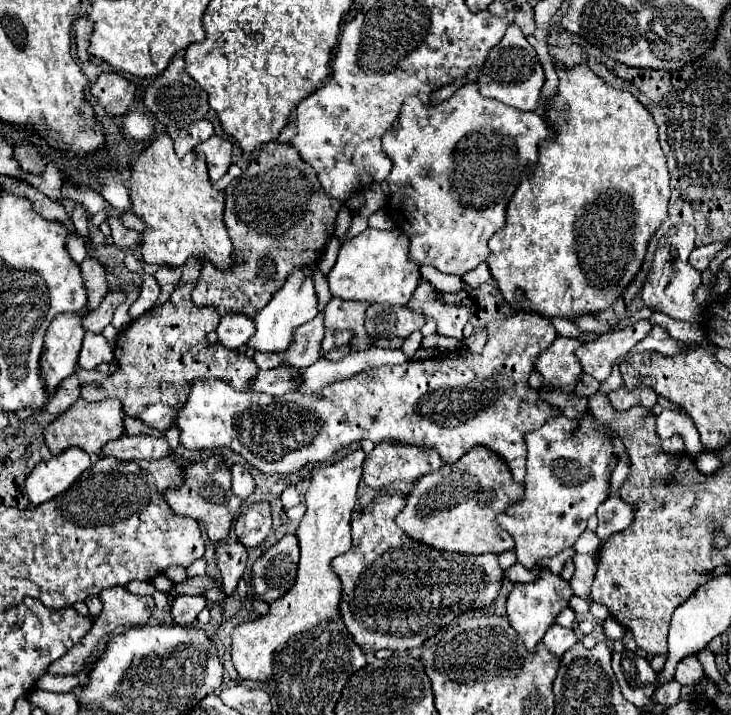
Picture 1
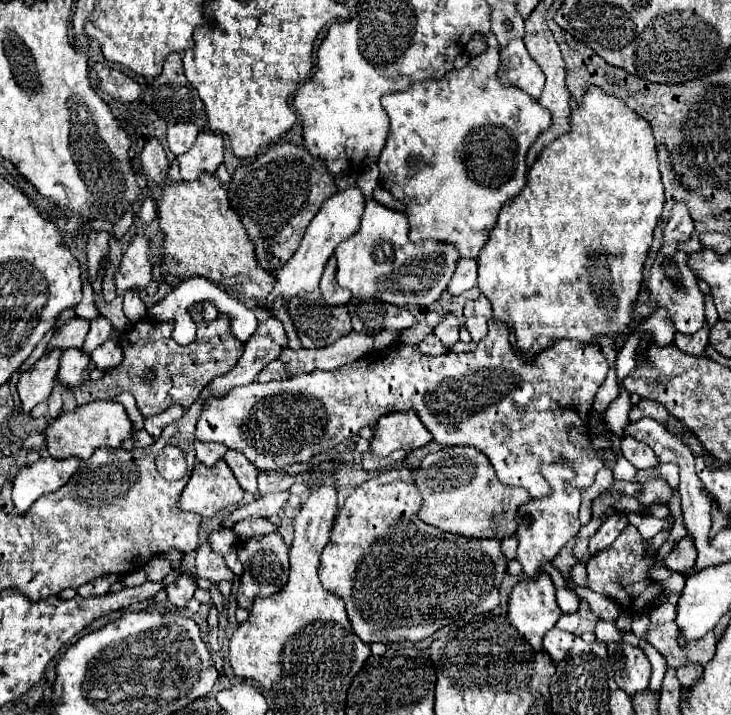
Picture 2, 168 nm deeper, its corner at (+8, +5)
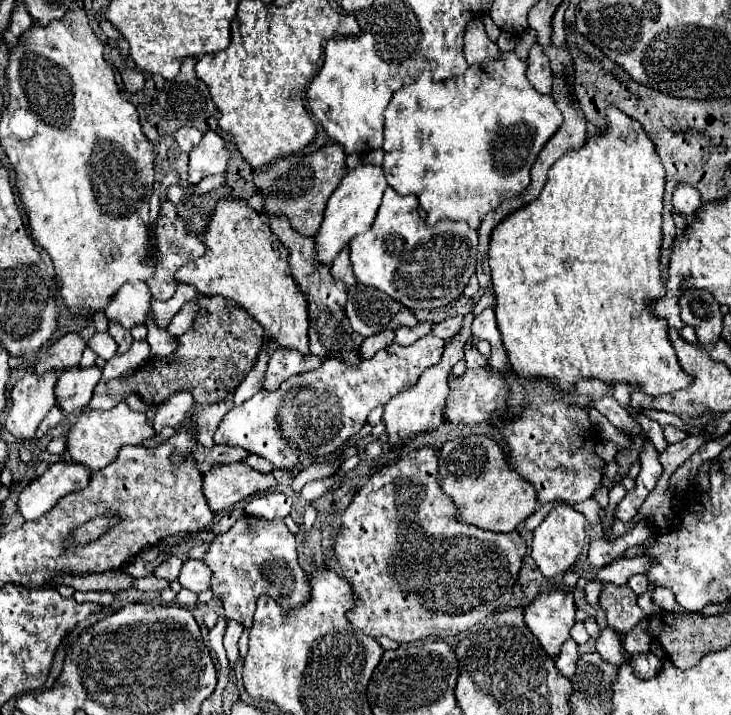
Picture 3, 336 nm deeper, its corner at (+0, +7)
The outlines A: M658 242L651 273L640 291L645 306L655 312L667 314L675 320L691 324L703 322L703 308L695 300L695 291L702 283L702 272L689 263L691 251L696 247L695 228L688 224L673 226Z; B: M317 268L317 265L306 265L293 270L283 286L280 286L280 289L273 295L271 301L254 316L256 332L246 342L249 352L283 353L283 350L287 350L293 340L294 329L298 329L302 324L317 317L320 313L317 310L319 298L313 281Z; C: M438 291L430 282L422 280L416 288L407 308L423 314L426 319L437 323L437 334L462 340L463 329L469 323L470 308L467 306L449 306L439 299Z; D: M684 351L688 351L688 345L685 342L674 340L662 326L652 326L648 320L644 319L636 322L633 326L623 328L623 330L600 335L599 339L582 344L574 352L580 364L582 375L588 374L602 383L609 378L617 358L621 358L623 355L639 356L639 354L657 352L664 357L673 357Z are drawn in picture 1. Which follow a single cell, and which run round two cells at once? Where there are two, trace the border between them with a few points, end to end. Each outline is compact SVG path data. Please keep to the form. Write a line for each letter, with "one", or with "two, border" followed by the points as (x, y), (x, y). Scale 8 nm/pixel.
A: one
B: one
C: one
D: two, border (652, 326), (627, 353), (628, 355)

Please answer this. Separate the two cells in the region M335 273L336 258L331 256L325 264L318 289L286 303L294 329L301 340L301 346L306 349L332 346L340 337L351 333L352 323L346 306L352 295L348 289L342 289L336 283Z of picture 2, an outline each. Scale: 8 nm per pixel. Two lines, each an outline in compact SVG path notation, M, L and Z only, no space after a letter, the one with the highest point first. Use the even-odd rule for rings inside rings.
M331 256L325 264L318 289L320 289L321 296L328 305L347 306L347 302L350 301L352 295L348 289L342 289L342 287L336 283L335 273L336 258Z
M320 289L295 297L286 306L301 346L306 349L332 346L340 337L351 333L346 306L328 305Z

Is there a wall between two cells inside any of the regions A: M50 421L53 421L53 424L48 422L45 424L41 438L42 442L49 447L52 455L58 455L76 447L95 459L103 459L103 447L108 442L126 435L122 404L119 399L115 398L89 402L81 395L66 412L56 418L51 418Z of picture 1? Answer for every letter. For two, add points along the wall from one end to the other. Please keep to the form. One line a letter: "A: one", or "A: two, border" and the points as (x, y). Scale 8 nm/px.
A: one

